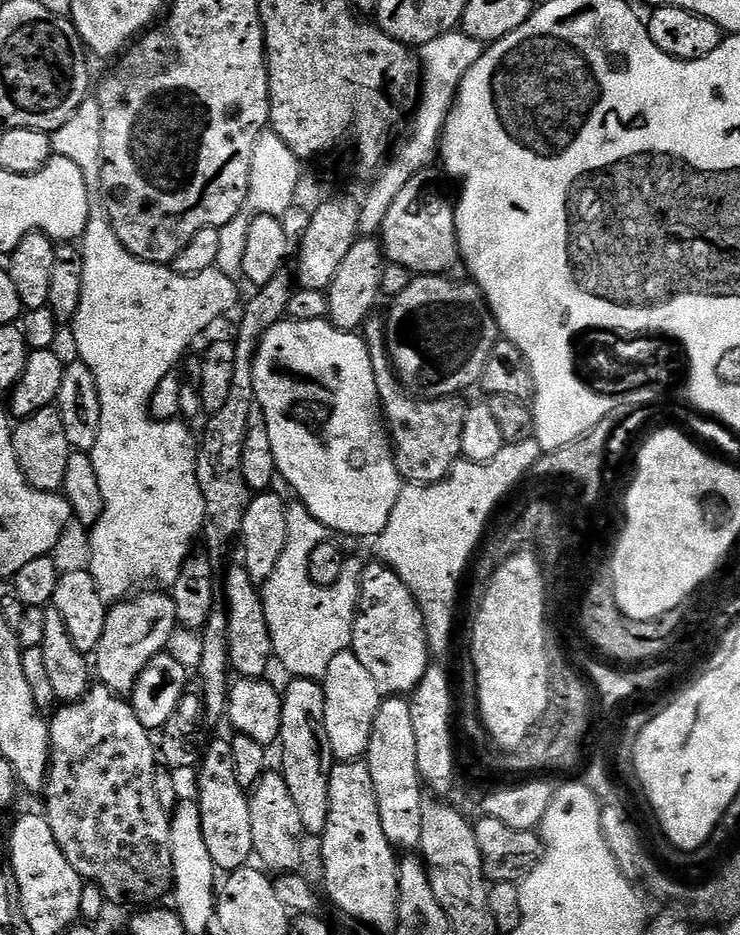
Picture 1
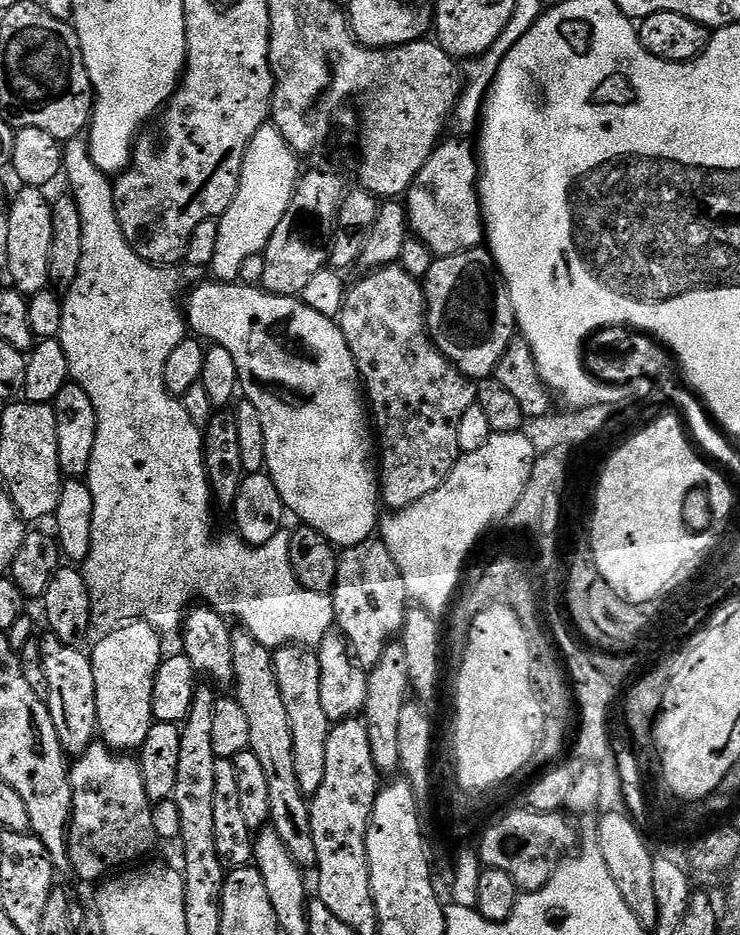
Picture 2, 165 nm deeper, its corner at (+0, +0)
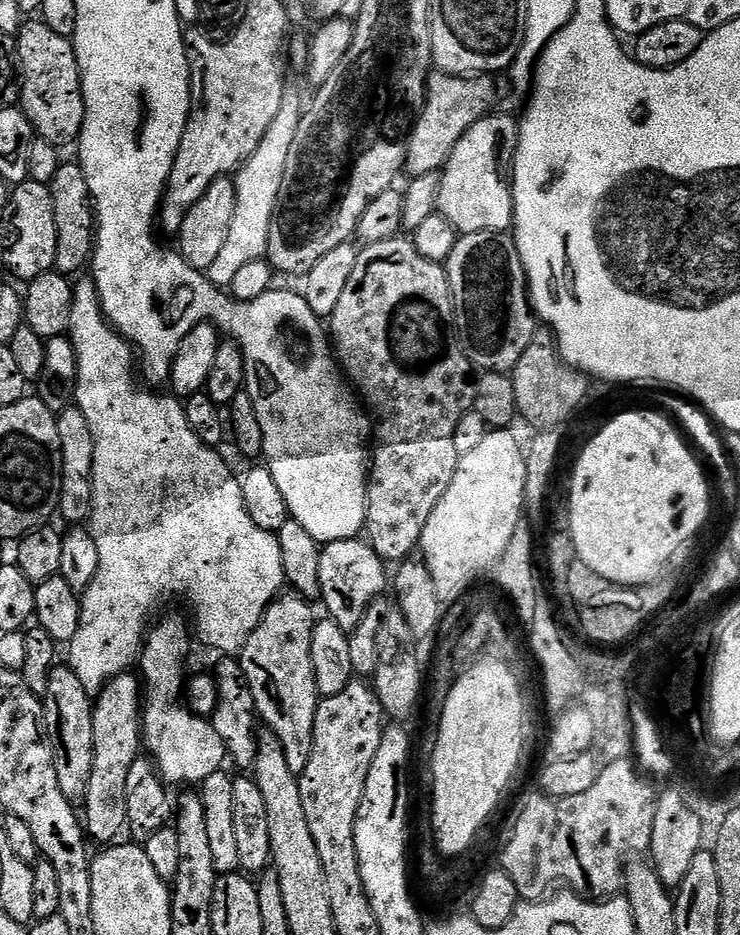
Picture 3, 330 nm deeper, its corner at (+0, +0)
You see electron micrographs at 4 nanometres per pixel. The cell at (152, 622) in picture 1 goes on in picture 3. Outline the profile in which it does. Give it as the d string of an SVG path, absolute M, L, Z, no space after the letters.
M131 671L123 672L109 680L95 697L92 709L94 726L94 762L90 774L90 786L82 801L82 820L89 837L97 840L98 845L108 846L121 839L120 831L125 831L126 778L130 778L130 766L142 752L142 680Z

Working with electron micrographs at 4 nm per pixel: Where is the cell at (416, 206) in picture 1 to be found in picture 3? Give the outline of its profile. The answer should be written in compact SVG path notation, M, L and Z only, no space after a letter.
M483 116L454 146L440 172L440 193L436 207L455 226L457 233L506 232L513 227L516 207L512 201L512 181L500 165L500 147L515 149L518 124L508 116Z

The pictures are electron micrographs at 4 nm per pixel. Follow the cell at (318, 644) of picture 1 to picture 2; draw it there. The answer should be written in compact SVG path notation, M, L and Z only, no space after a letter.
M84 138L70 140L63 145L63 149L63 171L66 176L68 172L68 184L72 187L69 188L70 195L76 199L76 205L82 214L82 262L78 266L78 278L74 278L72 287L67 289L66 295L63 297L62 330L58 339L60 345L66 350L69 377L75 383L80 384L82 390L86 390L86 394L90 394L90 402L94 402L94 410L96 411L96 442L86 477L87 486L92 491L92 497L95 498L96 518L92 523L92 555L82 564L92 594L92 618L95 627L97 629L104 628L102 630L115 630L123 628L125 624L131 624L133 621L144 620L160 629L161 633L179 633L186 613L197 601L200 601L215 608L225 618L231 618L233 621L235 621L234 619L241 620L244 623L241 624L243 631L250 633L259 644L267 648L275 650L289 646L303 646L315 649L328 637L329 632L337 627L336 611L331 595L306 590L298 583L291 570L264 573L236 572L235 562L224 560L224 548L222 545L216 544L216 536L212 533L214 493L211 484L208 482L208 468L204 464L204 432L190 418L190 414L186 414L183 403L177 397L168 393L166 386L166 362L170 358L170 354L174 354L174 350L178 350L178 346L190 332L186 323L186 312L181 304L182 297L185 295L184 280L180 277L179 272L181 269L176 266L150 264L130 246L130 242L120 225L120 219L116 216L113 181L110 179L109 173L103 172L96 165L92 157L92 149L89 147L89 141Z

